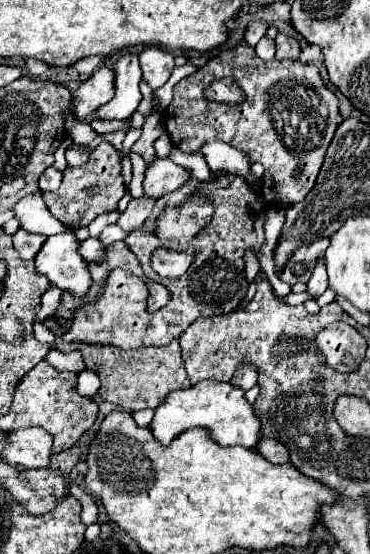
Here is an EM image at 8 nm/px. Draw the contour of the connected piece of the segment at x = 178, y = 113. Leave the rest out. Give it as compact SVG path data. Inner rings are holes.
M239 41L229 51L221 51L207 65L203 65L197 73L181 79L173 87L173 101L165 107L163 115L165 115L165 127L171 135L173 145L185 153L197 153L203 143L219 139L219 141L225 141L225 143L249 153L253 163L255 161L263 163L265 175L261 179L261 195L267 203L277 205L277 207L289 207L289 205L299 203L307 197L307 193L315 185L315 179L323 165L325 151L335 135L335 129L343 121L343 117L339 115L339 101L323 85L319 69L315 65L301 63L297 59L263 61L257 57L255 49L249 47L247 41ZM221 77L231 77L239 83L239 87L247 95L247 101L243 105L211 103L207 99L203 99L203 95L201 95L203 89Z

